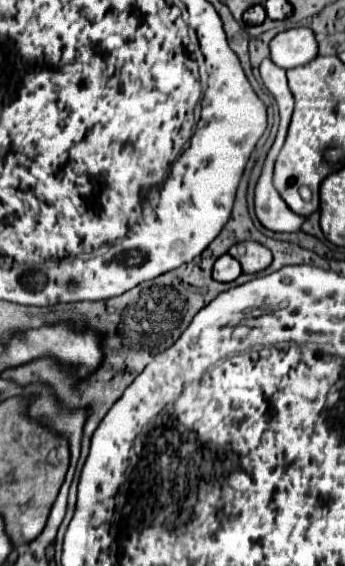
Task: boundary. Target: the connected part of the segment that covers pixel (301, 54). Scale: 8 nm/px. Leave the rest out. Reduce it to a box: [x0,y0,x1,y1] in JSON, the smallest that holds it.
[271,28,319,68]

